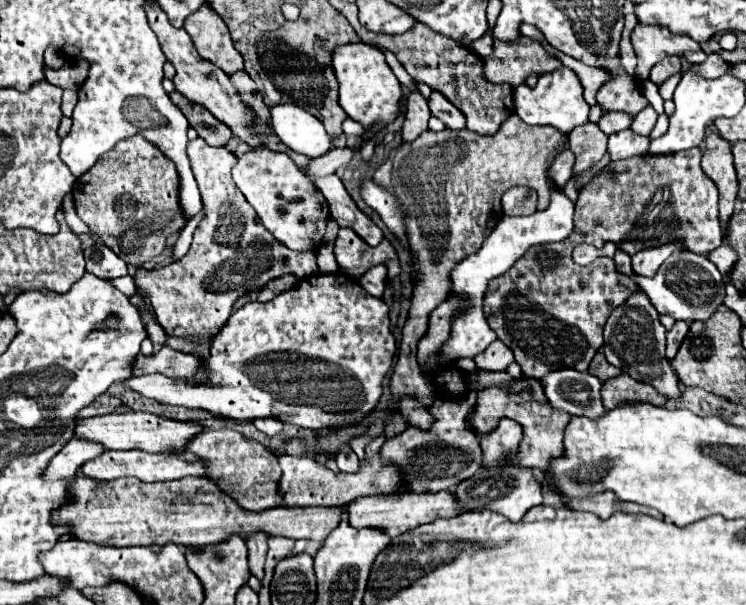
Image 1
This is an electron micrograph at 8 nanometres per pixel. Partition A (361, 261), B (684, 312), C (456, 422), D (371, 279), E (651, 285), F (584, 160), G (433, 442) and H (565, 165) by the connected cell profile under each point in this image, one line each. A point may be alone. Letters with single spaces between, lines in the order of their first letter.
A
B E
C G
D
F
H

